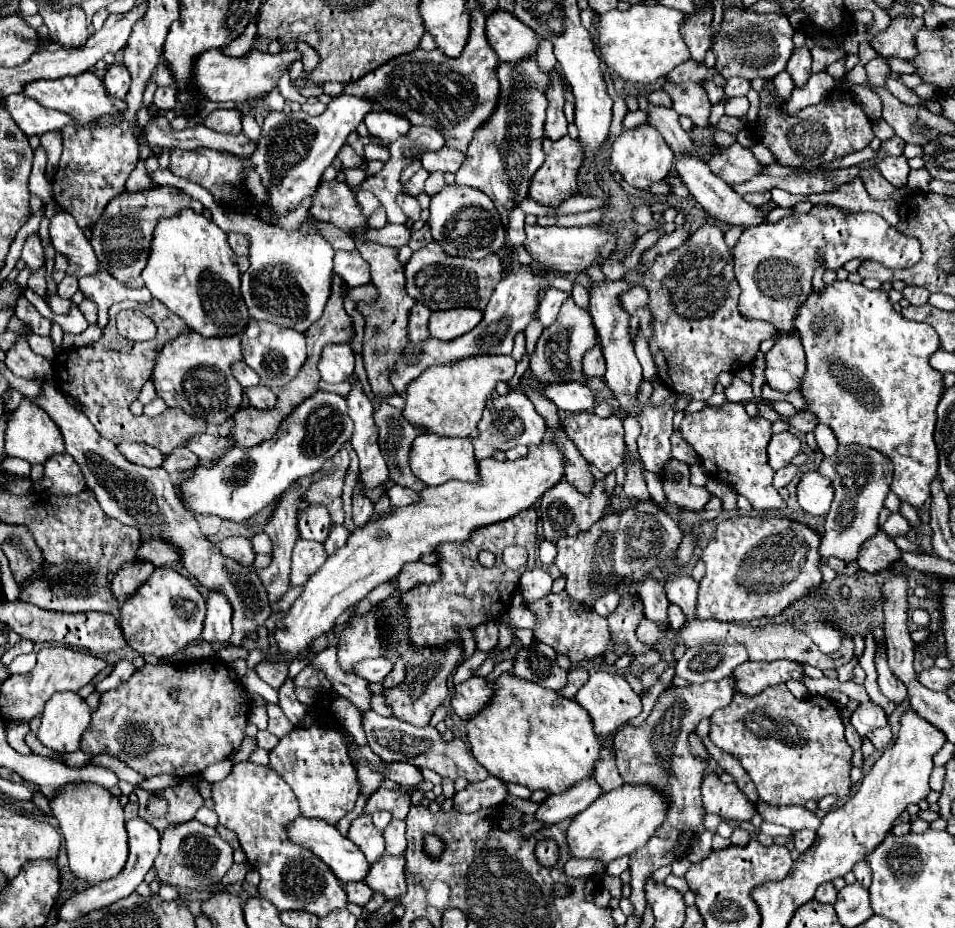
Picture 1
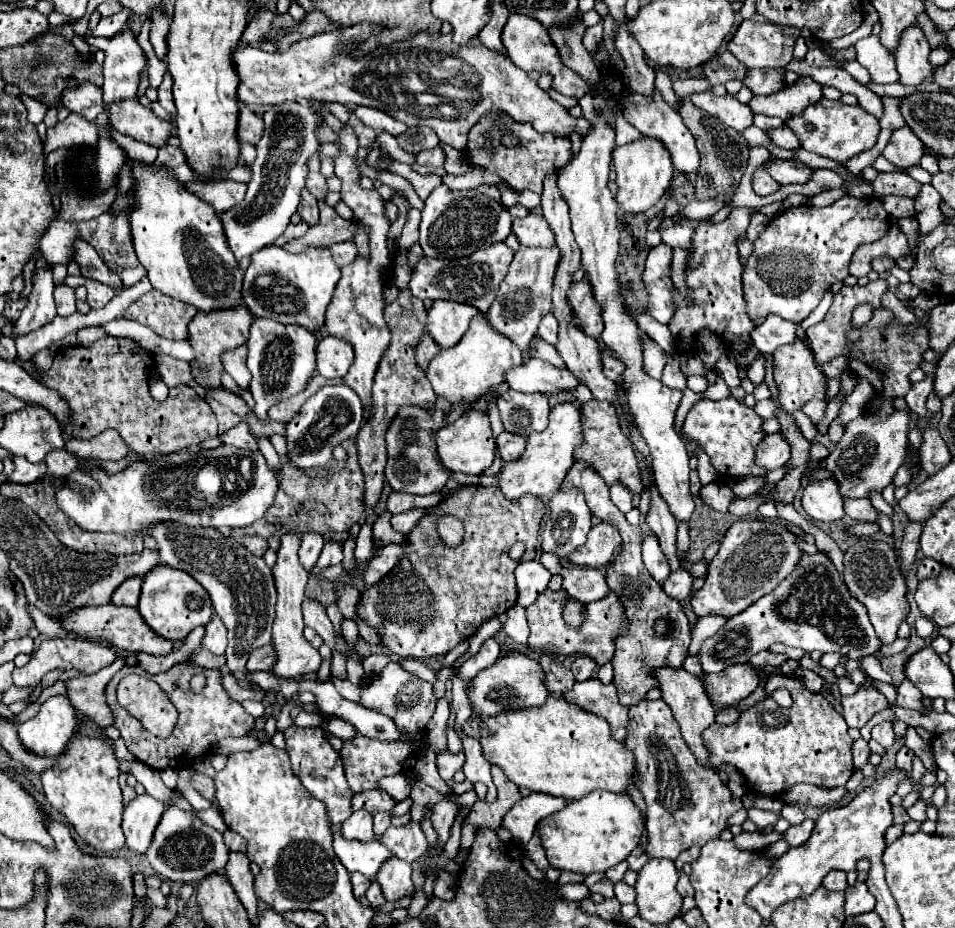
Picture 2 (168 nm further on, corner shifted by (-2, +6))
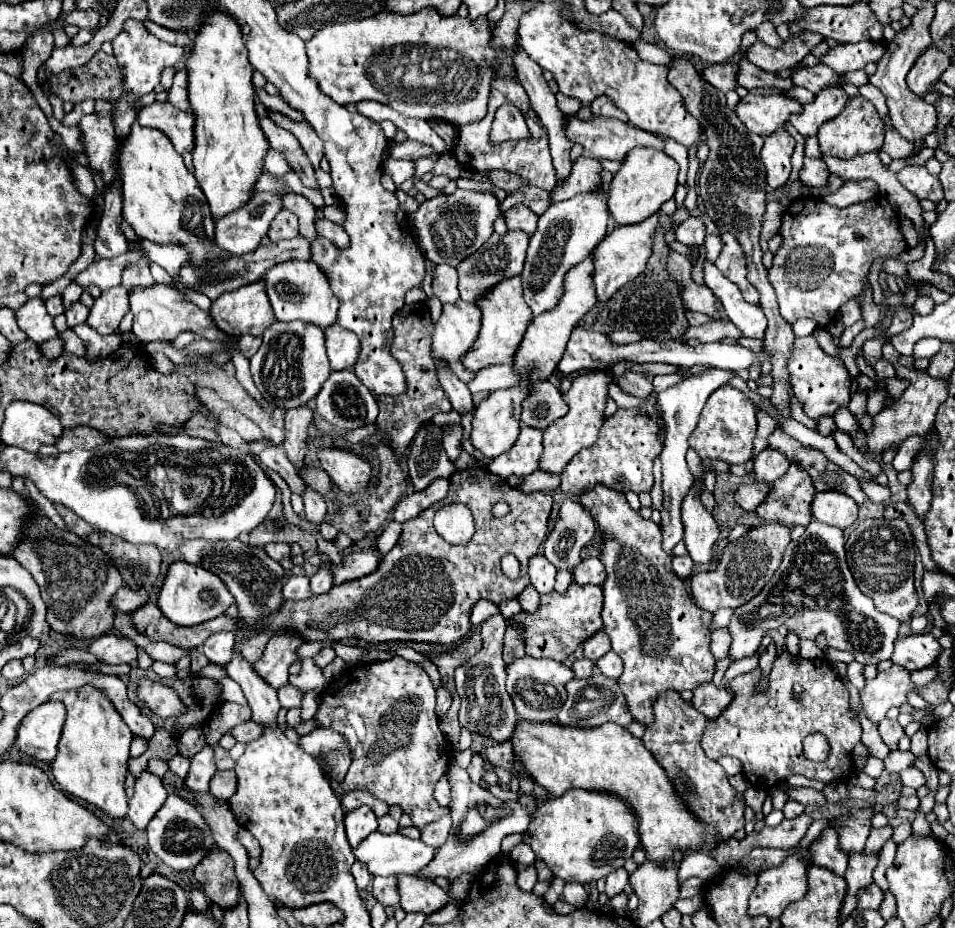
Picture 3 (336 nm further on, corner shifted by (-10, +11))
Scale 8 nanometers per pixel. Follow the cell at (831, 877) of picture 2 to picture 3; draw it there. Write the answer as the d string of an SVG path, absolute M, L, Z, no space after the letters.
M829 829L817 839L817 843L813 843L811 857L817 867L825 867L839 877L845 875L845 867L849 865L849 855L837 847L837 833Z

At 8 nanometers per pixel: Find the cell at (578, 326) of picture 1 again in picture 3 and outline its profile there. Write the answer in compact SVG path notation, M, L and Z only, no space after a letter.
M651 215L649 219L637 223L637 225L617 225L613 231L597 245L593 251L595 259L595 271L593 271L593 283L597 289L597 299L599 303L605 303L609 297L613 297L625 283L633 281L641 271L645 271L645 263L651 255L651 245L653 245L653 233L657 227L659 215Z

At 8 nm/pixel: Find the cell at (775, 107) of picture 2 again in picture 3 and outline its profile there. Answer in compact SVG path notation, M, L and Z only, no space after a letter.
M827 85L815 95L813 103L803 105L803 111L793 115L793 119L789 121L801 135L815 135L821 123L841 113L841 107L845 107L845 101L847 101L847 95L839 85Z

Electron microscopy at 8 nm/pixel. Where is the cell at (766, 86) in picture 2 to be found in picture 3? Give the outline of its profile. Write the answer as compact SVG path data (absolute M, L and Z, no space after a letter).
M797 65L795 69L791 69L789 79L793 81L793 85L805 87L811 93L819 93L825 85L841 85L839 75L825 65L815 65L815 67Z

